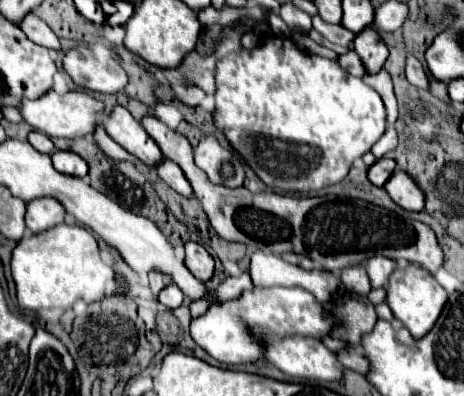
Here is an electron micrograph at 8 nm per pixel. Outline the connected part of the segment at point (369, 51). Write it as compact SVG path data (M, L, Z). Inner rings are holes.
M374 23L356 35L354 51L362 57L362 63L366 65L366 69L370 69L370 73L378 73L388 57L388 47L380 39L378 27Z

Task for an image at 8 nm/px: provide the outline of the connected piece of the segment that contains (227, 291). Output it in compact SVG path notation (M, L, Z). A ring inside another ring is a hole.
M242 273L240 277L228 277L220 287L218 287L218 299L220 301L230 301L240 297L244 291L254 289L254 283L248 273Z

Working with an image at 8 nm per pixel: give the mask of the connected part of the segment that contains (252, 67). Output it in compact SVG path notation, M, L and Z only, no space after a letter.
M268 35L266 39L260 39L260 43L254 47L254 49L240 49L240 51L234 51L234 53L228 53L228 55L222 55L218 59L218 67L216 67L216 91L214 91L214 99L216 99L216 107L212 111L212 119L214 119L214 125L216 129L220 129L230 147L240 153L240 157L252 167L252 171L270 187L278 187L282 191L318 191L322 187L328 187L328 185L334 185L334 183L340 183L352 163L362 157L364 153L368 153L372 149L372 145L382 137L382 133L386 131L386 109L384 109L384 103L380 99L380 95L368 87L362 79L350 75L346 69L342 69L336 61L330 61L326 57L320 57L320 55L314 55L314 53L308 53L308 51L302 51L300 47L296 47L296 43L292 41L290 35L282 37L282 35Z

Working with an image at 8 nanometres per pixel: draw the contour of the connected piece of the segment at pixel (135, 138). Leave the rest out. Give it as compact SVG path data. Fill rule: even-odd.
M116 105L102 125L114 141L118 141L128 153L132 153L140 161L146 161L146 165L154 167L162 159L160 147L144 131L140 121L136 121L122 105Z

